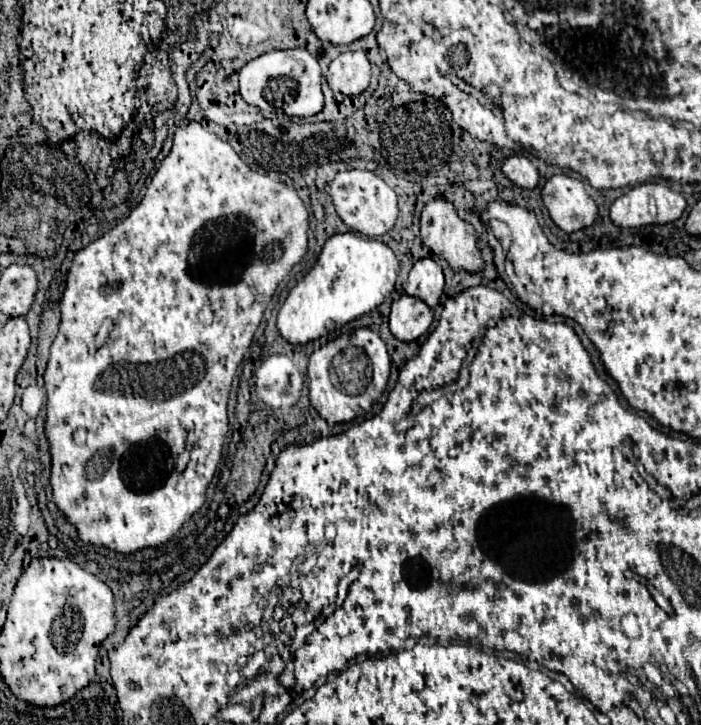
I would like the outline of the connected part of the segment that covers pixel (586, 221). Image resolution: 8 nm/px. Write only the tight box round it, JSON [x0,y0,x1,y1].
[542,174,598,232]

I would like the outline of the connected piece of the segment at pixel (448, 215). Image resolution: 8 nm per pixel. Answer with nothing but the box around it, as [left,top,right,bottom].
[420,200,484,272]

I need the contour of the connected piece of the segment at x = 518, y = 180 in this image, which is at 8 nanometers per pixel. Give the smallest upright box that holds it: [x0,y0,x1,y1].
[502,156,540,190]

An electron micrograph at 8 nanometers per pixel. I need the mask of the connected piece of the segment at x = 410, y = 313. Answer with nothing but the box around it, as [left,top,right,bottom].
[390,294,432,342]

